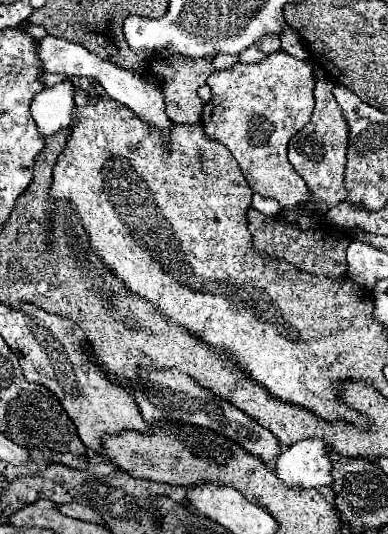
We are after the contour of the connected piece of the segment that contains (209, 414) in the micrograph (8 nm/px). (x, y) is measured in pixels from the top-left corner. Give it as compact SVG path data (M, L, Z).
M136 369L136 381L134 381L134 401L142 413L142 417L148 423L170 419L170 421L184 421L192 425L208 427L216 433L222 433L230 437L232 441L240 443L248 453L258 455L264 459L264 463L274 463L281 453L276 437L264 429L256 419L248 417L242 409L236 409L230 401L222 401L212 393L210 389L204 389L200 385L194 385L196 381L192 377L184 377L178 369Z

